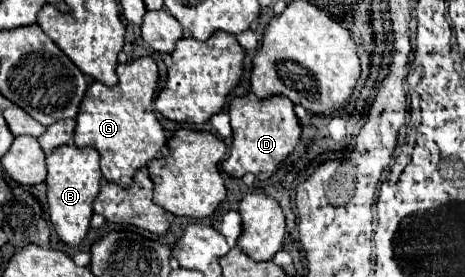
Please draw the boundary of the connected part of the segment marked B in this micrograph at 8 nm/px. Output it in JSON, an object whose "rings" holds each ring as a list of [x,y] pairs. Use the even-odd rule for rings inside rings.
{"rings":[[[75,145],[57,147],[53,153],[47,155],[47,171],[49,171],[47,175],[49,219],[59,239],[69,247],[77,247],[89,231],[89,223],[93,215],[93,201],[101,185],[99,153],[93,147],[85,147],[85,149],[79,149]]]}

